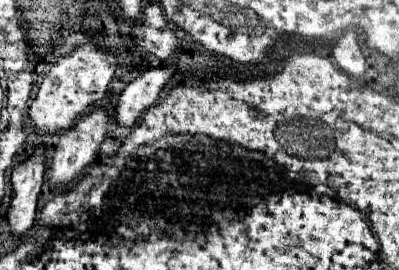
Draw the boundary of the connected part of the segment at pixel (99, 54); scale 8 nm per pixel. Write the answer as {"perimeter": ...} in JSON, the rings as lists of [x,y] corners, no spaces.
{"perimeter":[[[89,42],[77,46],[69,56],[61,58],[41,82],[37,96],[29,106],[31,128],[37,128],[43,134],[67,132],[75,124],[79,114],[89,108],[89,104],[95,104],[101,98],[105,98],[115,68],[117,68],[117,58],[113,56],[113,52],[93,46]]]}

